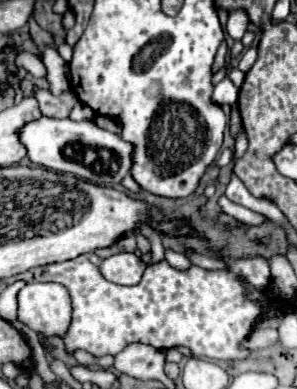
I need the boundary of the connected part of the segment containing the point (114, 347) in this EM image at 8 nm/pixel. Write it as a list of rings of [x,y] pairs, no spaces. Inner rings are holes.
[[[80,254],[66,262],[54,262],[42,268],[34,268],[34,280],[42,282],[58,282],[66,286],[72,298],[72,323],[66,332],[66,348],[68,352],[74,352],[76,348],[86,350],[94,356],[116,356],[126,348],[126,344],[132,344],[134,340],[142,340],[144,344],[154,344],[156,348],[174,348],[174,346],[186,346],[192,350],[194,356],[202,358],[214,358],[214,360],[244,360],[250,356],[248,348],[242,348],[244,338],[248,338],[262,314],[262,304],[270,300],[270,268],[266,258],[262,256],[250,256],[250,258],[222,258],[226,264],[224,270],[204,270],[200,266],[190,266],[188,270],[178,270],[170,266],[166,260],[148,264],[144,270],[144,280],[136,286],[120,286],[114,282],[108,282],[98,268],[86,258],[86,254]],[[258,290],[264,296],[260,300],[250,300],[248,292]]]

